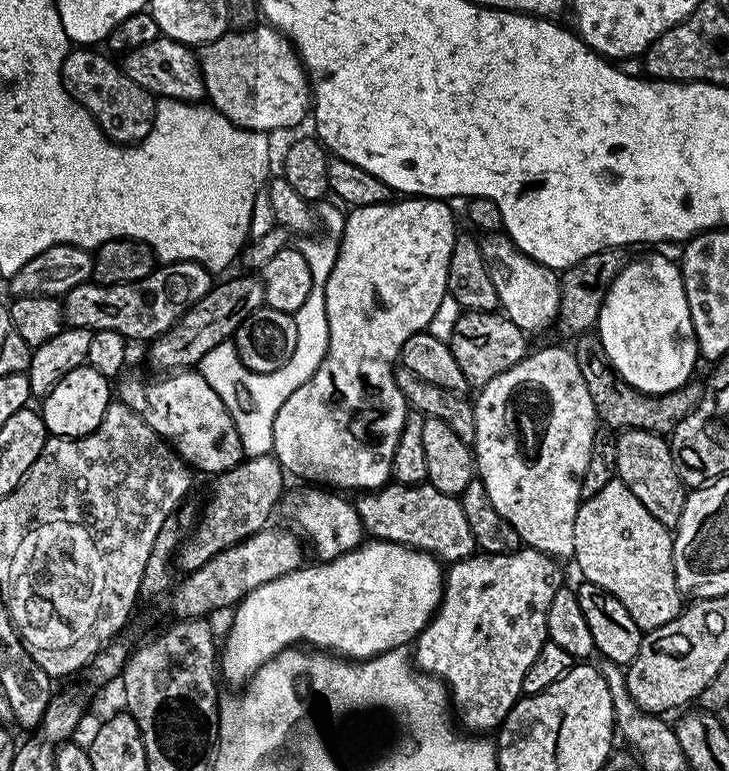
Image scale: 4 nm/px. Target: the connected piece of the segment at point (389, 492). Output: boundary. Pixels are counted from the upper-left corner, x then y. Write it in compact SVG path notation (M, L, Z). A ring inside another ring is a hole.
M389 482L383 488L357 496L360 497L354 500L356 510L369 537L428 552L441 562L465 560L477 551L476 539L470 534L470 522L466 522L459 499L442 494L442 490L432 484L425 482L413 486Z

